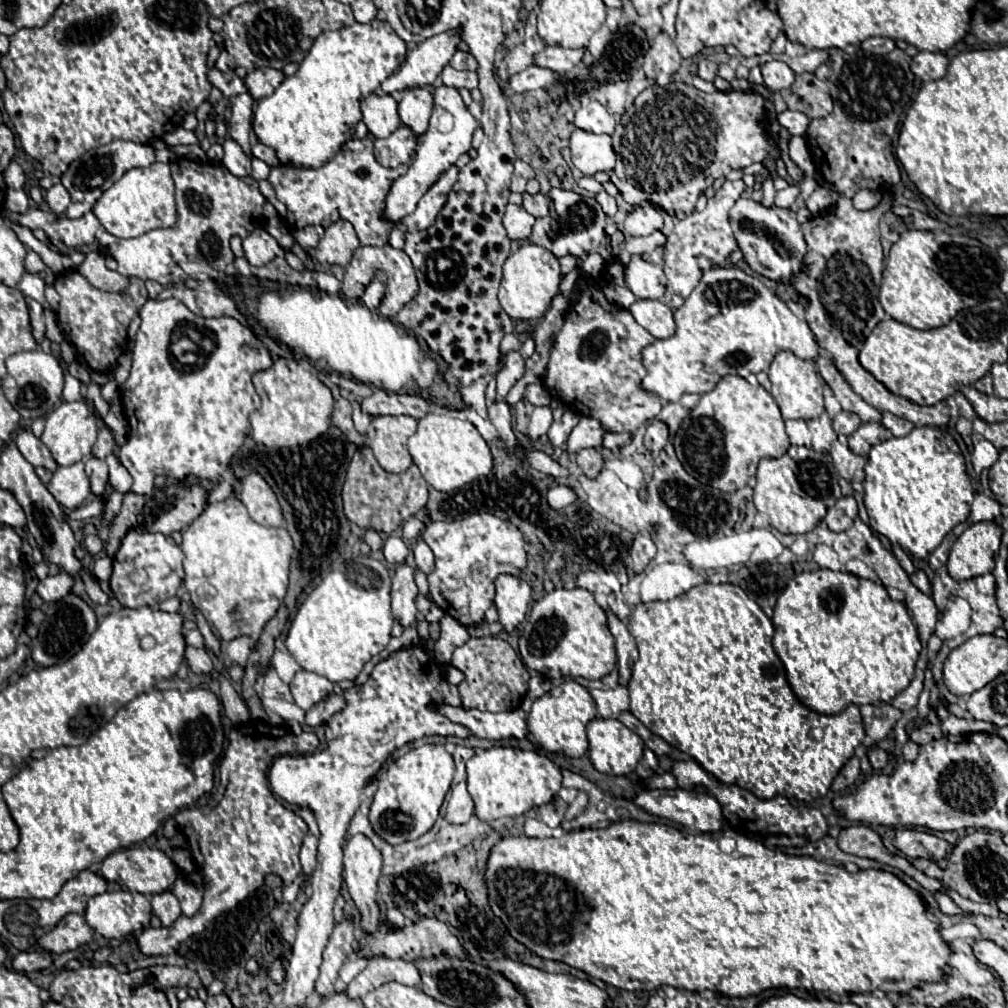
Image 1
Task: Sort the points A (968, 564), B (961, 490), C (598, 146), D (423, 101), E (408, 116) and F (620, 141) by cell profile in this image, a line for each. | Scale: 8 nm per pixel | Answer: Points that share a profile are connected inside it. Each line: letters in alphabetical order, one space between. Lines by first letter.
A
B
C
D E
F

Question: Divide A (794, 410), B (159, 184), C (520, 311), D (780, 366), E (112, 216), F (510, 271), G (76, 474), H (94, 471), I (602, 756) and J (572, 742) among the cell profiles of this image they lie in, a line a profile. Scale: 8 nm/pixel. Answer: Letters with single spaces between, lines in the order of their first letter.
A D
B E
C F
G
H
I
J

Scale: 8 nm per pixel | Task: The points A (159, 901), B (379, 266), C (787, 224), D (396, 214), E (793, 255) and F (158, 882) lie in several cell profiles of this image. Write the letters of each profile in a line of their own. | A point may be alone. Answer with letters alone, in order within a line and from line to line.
A
B
C E
D
F

